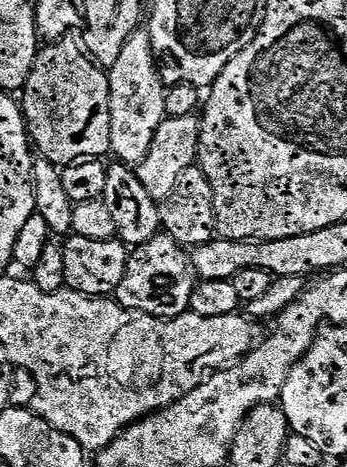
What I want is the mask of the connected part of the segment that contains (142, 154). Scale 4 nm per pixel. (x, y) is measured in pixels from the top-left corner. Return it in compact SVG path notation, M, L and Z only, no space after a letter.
M137 32L122 48L115 65L110 68L110 144L111 153L116 154L120 162L125 162L129 168L135 168L146 160L146 152L150 152L150 144L154 144L154 138L160 125L164 123L169 113L168 102L164 99L166 87L160 79L160 68L156 65L156 55L152 53L152 40L147 33Z

